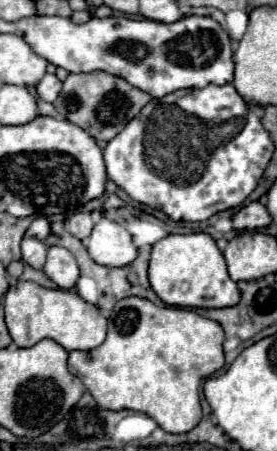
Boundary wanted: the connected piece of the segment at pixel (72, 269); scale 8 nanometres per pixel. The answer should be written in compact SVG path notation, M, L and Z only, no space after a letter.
M49 247L47 263L43 267L49 279L53 279L61 289L73 289L79 279L79 267L75 257L63 247Z

